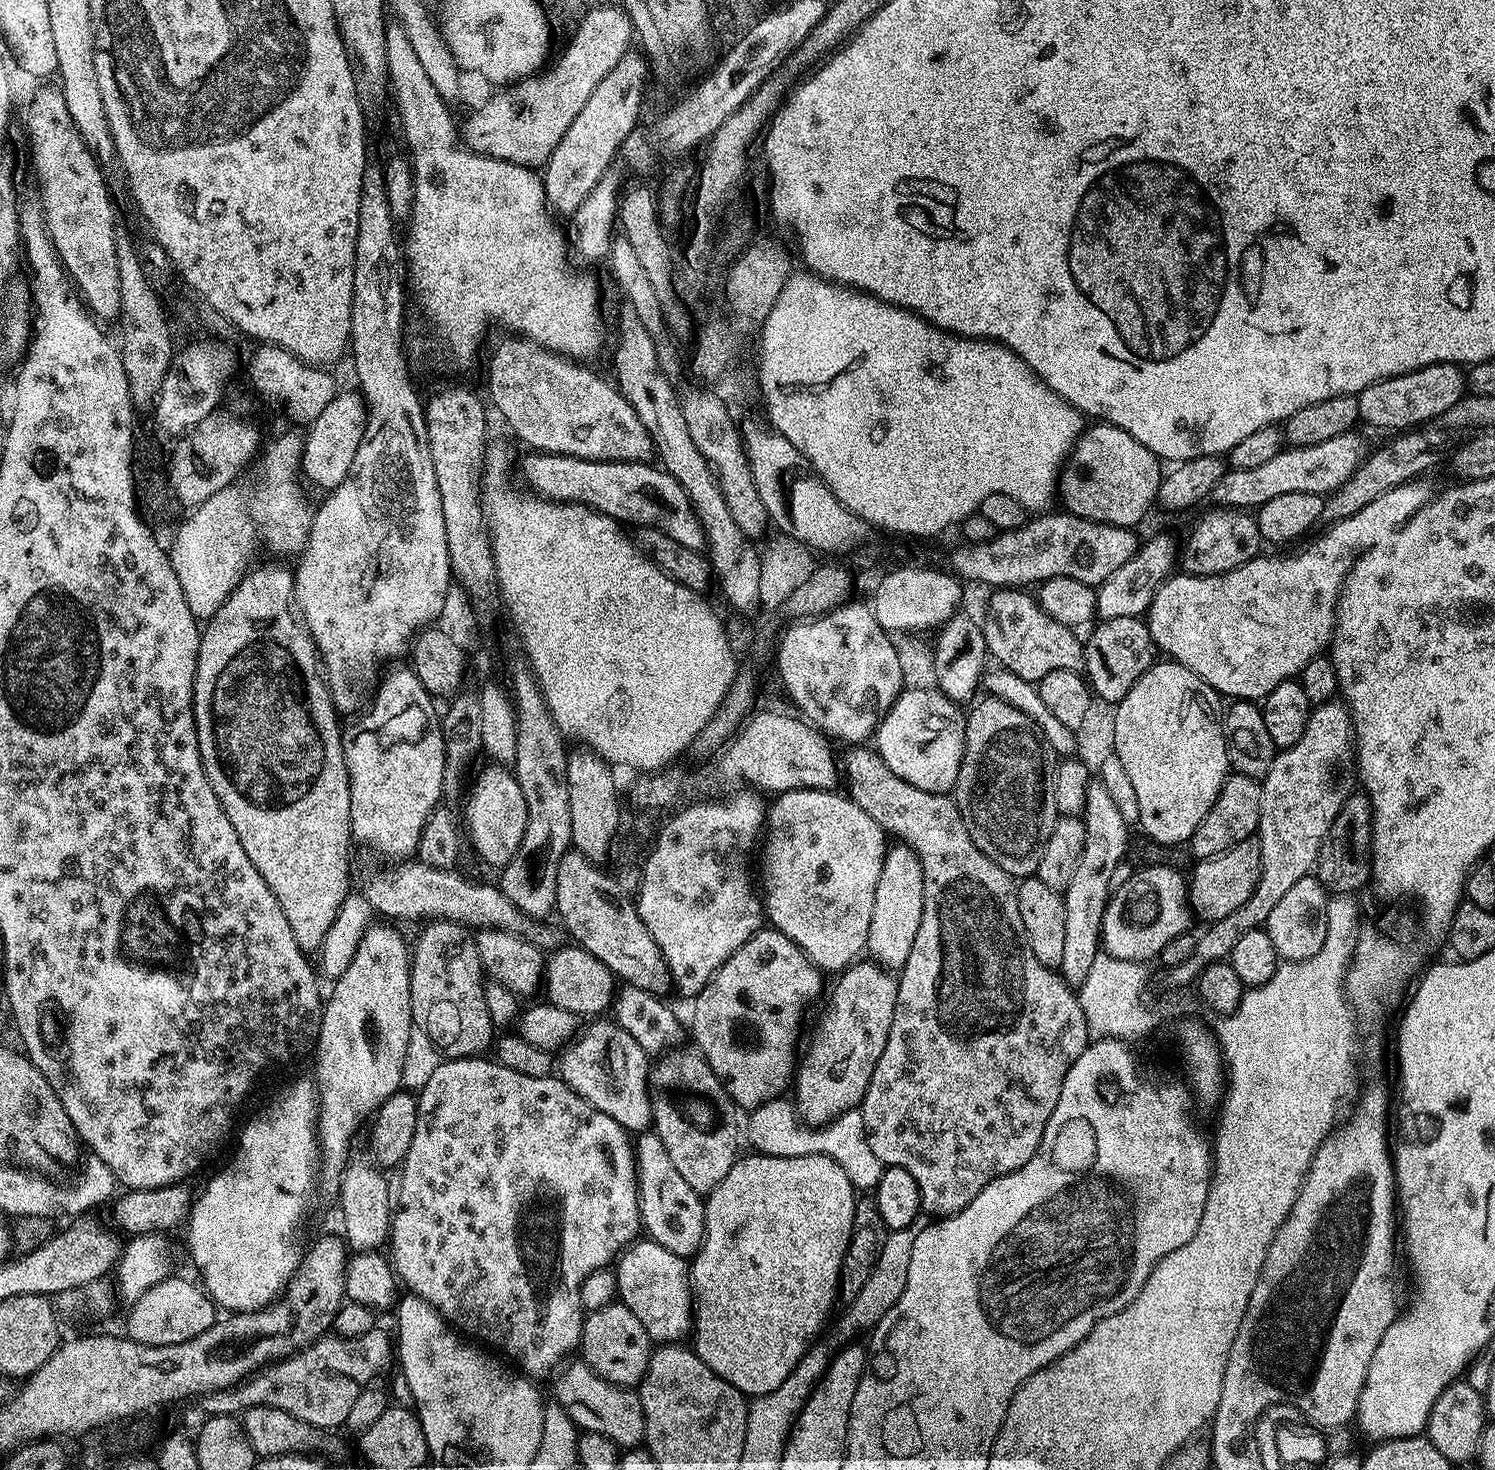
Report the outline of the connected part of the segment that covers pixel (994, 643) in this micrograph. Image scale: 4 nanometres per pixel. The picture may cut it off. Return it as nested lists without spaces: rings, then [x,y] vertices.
[[[996,590],[992,593],[992,601],[988,604],[988,617],[982,620],[982,631],[984,634],[984,643],[987,651],[1001,665],[1003,671],[1018,674],[1018,678],[1039,682],[1046,674],[1054,670],[1071,670],[1071,672],[1080,672],[1084,665],[1084,644],[1075,631],[1062,622],[1054,622],[1050,614],[1042,611],[1039,603],[1026,596],[1022,590]]]

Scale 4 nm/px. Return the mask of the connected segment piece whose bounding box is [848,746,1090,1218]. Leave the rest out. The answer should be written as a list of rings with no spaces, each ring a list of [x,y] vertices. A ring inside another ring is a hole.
[[[856,746],[849,752],[852,752],[848,756],[848,778],[852,782],[850,798],[858,806],[862,806],[862,810],[866,810],[866,814],[870,814],[870,818],[874,818],[874,822],[878,822],[878,826],[884,829],[889,837],[897,836],[901,845],[911,849],[920,865],[921,878],[924,880],[922,922],[918,922],[918,934],[914,934],[910,958],[906,958],[903,968],[898,972],[900,984],[895,985],[896,1009],[894,1022],[890,1026],[890,1038],[886,1038],[886,1050],[882,1050],[882,1058],[878,1058],[878,1066],[874,1066],[870,1086],[864,1095],[864,1128],[870,1150],[881,1163],[890,1168],[906,1170],[910,1178],[918,1182],[921,1209],[932,1218],[943,1218],[961,1212],[987,1184],[994,1182],[999,1176],[1026,1166],[1026,1162],[1042,1142],[1042,1134],[1046,1130],[1050,1114],[1054,1114],[1054,1106],[1058,1106],[1058,1094],[1062,1094],[1062,1086],[1066,1082],[1070,1066],[1090,1043],[1088,1027],[1086,1018],[1082,1018],[1079,999],[1064,983],[1063,976],[1059,971],[1042,966],[1042,962],[1034,958],[1024,939],[1024,923],[1022,914],[1018,914],[1018,898],[1013,877],[1006,875],[974,846],[962,822],[955,799],[943,792],[926,792],[918,790],[918,786],[910,786],[910,782],[895,776],[880,753],[871,747]]]

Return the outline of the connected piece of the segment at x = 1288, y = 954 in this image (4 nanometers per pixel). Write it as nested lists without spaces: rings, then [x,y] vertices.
[[[1312,874],[1298,878],[1298,882],[1286,890],[1286,895],[1275,904],[1274,910],[1270,910],[1266,925],[1270,942],[1274,942],[1274,950],[1281,961],[1289,964],[1302,962],[1314,958],[1314,954],[1322,950],[1328,929],[1329,903],[1330,893]]]

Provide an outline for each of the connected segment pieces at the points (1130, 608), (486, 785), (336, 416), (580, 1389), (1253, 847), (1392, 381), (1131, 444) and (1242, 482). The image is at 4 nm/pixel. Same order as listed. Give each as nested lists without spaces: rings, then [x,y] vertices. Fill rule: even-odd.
[[[1156,532],[1148,541],[1141,543],[1136,556],[1120,566],[1099,585],[1096,594],[1096,614],[1100,620],[1110,618],[1126,618],[1127,616],[1143,617],[1152,607],[1152,599],[1156,596],[1156,589],[1173,575],[1174,567],[1178,564],[1178,544],[1168,532]]]
[[[496,766],[486,768],[468,802],[468,828],[472,834],[472,844],[481,858],[488,864],[503,866],[514,858],[522,836],[526,834],[526,798],[522,798],[515,775]]]
[[[337,391],[336,396],[326,406],[322,414],[307,429],[307,436],[302,442],[302,472],[318,484],[325,484],[325,489],[337,488],[350,470],[354,450],[362,442],[364,428],[368,425],[368,405],[359,391]]]
[[[583,1362],[570,1367],[558,1382],[557,1401],[583,1431],[604,1433],[617,1447],[630,1450],[644,1441],[645,1416],[639,1393],[633,1389],[608,1384]]]
[[[1253,838],[1238,842],[1230,851],[1209,860],[1201,860],[1191,869],[1191,905],[1207,917],[1207,921],[1221,920],[1226,914],[1234,914],[1251,898],[1260,880],[1260,841]]]
[[[1431,364],[1416,372],[1379,380],[1355,393],[1358,414],[1363,423],[1372,428],[1402,428],[1398,430],[1409,429],[1406,427],[1410,424],[1418,424],[1431,416],[1432,419],[1438,418],[1465,395],[1464,376],[1455,364]]]
[[[1107,422],[1093,424],[1096,425],[1093,428],[1091,425],[1077,440],[1075,448],[1070,453],[1070,459],[1060,473],[1059,499],[1064,499],[1063,507],[1067,511],[1074,516],[1081,516],[1084,520],[1135,529],[1136,523],[1151,510],[1152,504],[1154,508],[1157,503],[1162,479],[1162,461],[1149,448],[1142,446],[1138,438],[1126,434],[1126,430]]]
[[[1339,436],[1330,438],[1330,442],[1318,442],[1318,446],[1279,450],[1274,458],[1270,458],[1270,462],[1265,462],[1263,466],[1254,466],[1254,470],[1226,470],[1222,478],[1214,482],[1207,499],[1213,500],[1220,510],[1248,510],[1244,508],[1255,509],[1270,498],[1278,498],[1278,494],[1331,494],[1355,474],[1359,465],[1360,458],[1357,458],[1351,440],[1351,437]]]

